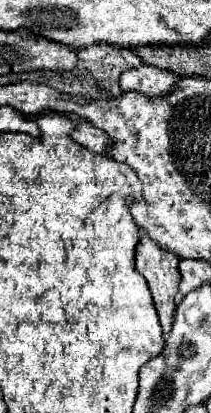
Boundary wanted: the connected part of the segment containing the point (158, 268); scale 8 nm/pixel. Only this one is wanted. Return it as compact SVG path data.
M142 233L136 245L136 271L144 275L150 287L160 317L160 325L166 335L170 333L176 311L176 297L180 283L178 261L180 257L176 253L158 247L156 241L152 241L146 233Z

